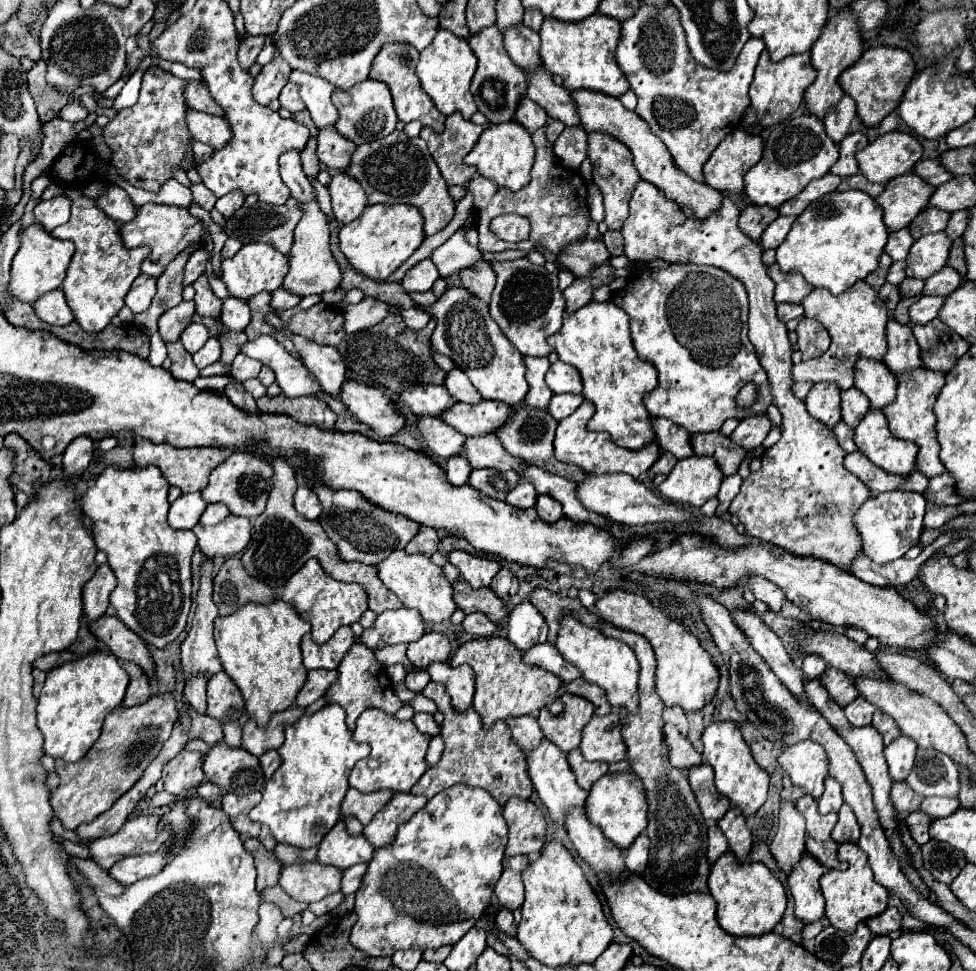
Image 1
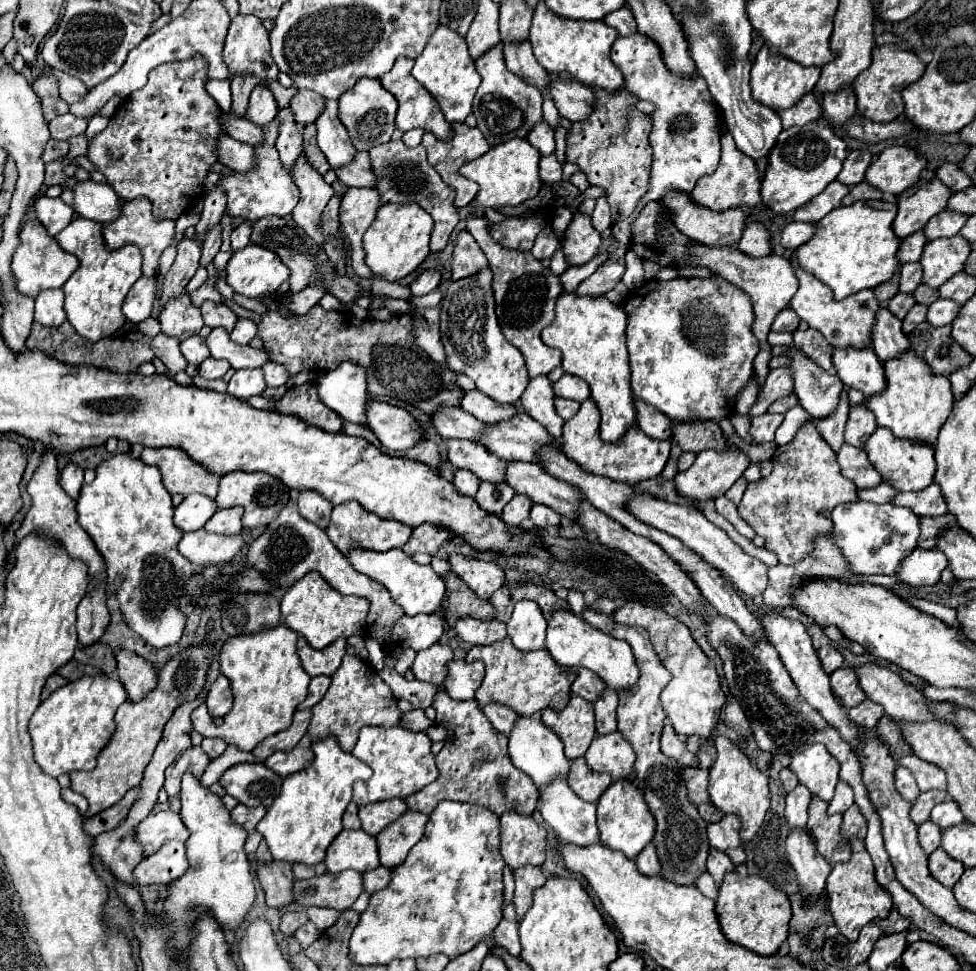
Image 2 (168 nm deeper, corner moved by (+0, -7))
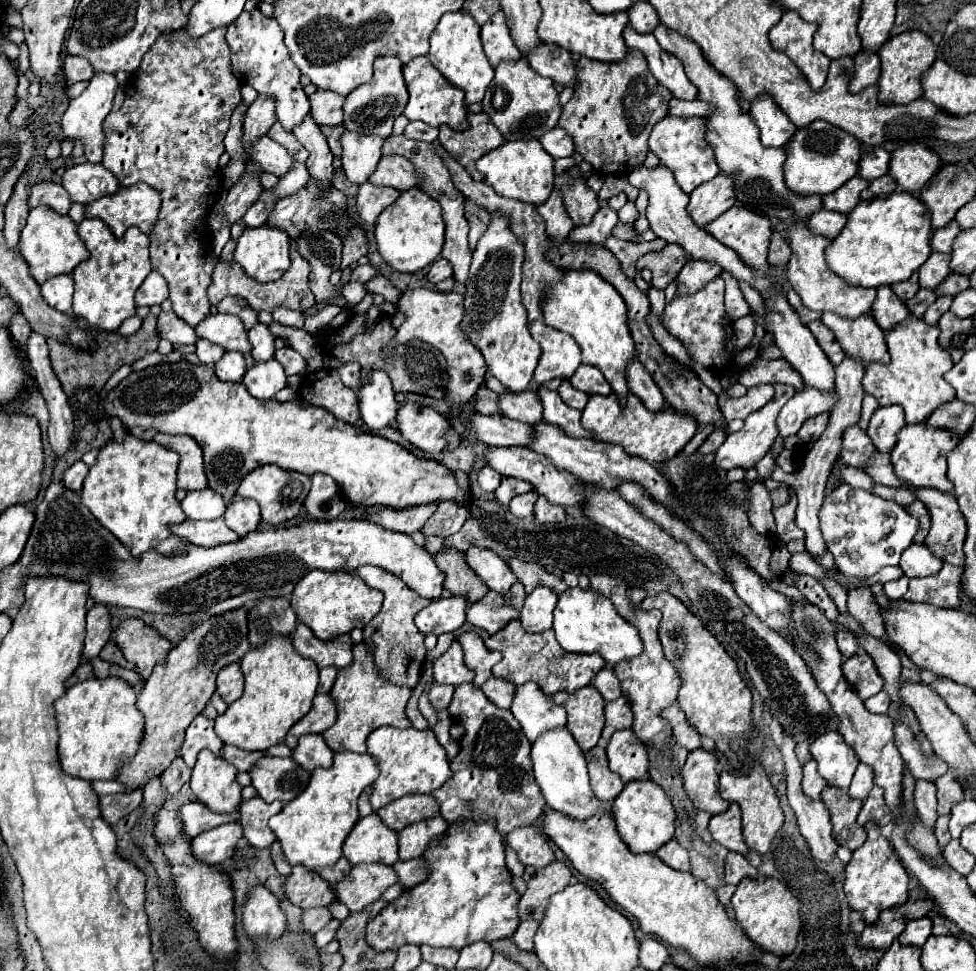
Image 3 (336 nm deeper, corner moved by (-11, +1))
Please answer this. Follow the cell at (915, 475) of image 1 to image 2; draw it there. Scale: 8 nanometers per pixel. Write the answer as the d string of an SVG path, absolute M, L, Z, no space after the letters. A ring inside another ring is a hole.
M881 481L877 487L873 489L859 489L859 499L865 499L865 501L873 501L873 503L887 503L895 497L897 493L885 483Z

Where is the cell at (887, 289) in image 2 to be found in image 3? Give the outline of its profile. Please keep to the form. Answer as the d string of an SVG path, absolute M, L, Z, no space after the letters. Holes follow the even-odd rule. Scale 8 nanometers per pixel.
M914 273L908 281L904 281L904 283L894 283L892 285L892 291L900 297L900 299L910 299L910 297L914 297L916 295L916 291L918 291L918 273Z

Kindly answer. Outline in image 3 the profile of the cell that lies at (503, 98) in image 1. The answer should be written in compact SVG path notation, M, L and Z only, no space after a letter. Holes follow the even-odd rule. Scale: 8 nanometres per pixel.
M522 57L516 63L506 61L494 67L494 79L486 89L486 97L482 101L484 113L490 115L492 123L500 129L506 141L516 139L540 139L546 131L556 127L562 107L558 103L558 93L554 89L554 81L538 75L528 67L528 61Z

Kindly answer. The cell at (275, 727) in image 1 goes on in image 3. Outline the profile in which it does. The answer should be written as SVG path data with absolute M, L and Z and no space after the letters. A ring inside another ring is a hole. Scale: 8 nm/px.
M316 695L310 713L304 715L296 725L292 725L292 729L288 731L284 743L286 743L290 749L294 749L300 735L326 731L328 727L334 725L334 721L336 721L336 705L334 705L334 701L330 699L330 695Z

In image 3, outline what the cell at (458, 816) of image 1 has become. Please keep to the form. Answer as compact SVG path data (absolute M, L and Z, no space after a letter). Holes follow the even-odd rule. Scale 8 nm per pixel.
M458 819L422 855L428 877L412 889L402 891L380 915L368 923L368 945L376 951L398 951L402 945L452 947L460 951L474 941L496 941L512 937L518 919L520 895L512 887L512 875L504 863L506 843L492 823Z

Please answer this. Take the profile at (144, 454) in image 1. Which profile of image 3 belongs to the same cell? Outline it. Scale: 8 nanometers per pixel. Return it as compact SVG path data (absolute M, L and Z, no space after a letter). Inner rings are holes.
M158 433L154 441L166 449L172 449L180 455L180 465L178 465L178 487L186 491L194 489L204 489L208 483L206 473L204 473L204 461L202 461L202 451L198 443L188 437L188 435L164 435Z

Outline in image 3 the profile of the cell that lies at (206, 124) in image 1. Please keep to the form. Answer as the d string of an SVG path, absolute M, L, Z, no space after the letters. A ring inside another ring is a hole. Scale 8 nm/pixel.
M264 135L264 137L256 139L256 143L252 143L250 163L256 163L266 173L274 173L276 177L280 177L290 169L292 157L288 155L288 151L284 147L280 147L276 141L272 141L268 135Z

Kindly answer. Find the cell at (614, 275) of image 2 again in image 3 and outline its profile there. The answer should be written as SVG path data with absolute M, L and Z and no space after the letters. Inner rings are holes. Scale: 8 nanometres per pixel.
M666 245L658 253L646 253L646 255L642 255L634 263L634 267L636 269L648 267L652 271L652 285L656 289L666 289L666 285L672 279L676 279L676 275L680 273L680 269L684 267L686 261L688 261L688 255L684 253L682 247L678 247L678 245Z

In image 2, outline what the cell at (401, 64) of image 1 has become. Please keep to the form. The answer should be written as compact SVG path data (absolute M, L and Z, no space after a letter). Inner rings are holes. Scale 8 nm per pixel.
M401 57L397 59L393 71L385 73L381 77L381 83L383 87L395 95L395 99L399 101L399 109L397 109L397 119L395 119L395 125L397 129L401 131L409 131L409 129L415 129L415 127L421 127L425 131L431 131L437 139L443 139L443 141L449 141L453 137L453 129L451 125L445 121L441 109L439 109L439 103L431 97L431 93L411 75L411 69L413 69L413 59L409 57Z

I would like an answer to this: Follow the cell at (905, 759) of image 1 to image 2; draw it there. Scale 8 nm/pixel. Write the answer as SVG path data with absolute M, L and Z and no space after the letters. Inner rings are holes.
M897 767L897 771L895 771L895 785L905 801L909 801L909 803L917 801L921 791L919 791L913 775L909 775L909 771L905 771L903 767Z

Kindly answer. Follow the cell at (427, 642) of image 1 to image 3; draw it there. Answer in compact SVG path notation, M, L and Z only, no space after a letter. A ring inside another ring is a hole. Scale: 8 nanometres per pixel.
M454 641L446 653L432 659L432 667L436 683L450 683L456 687L460 683L468 683L474 679L472 671L464 665L462 647L458 641Z

